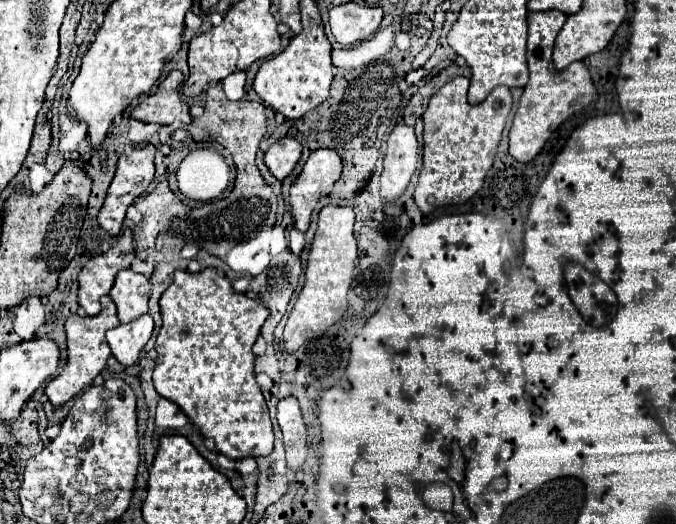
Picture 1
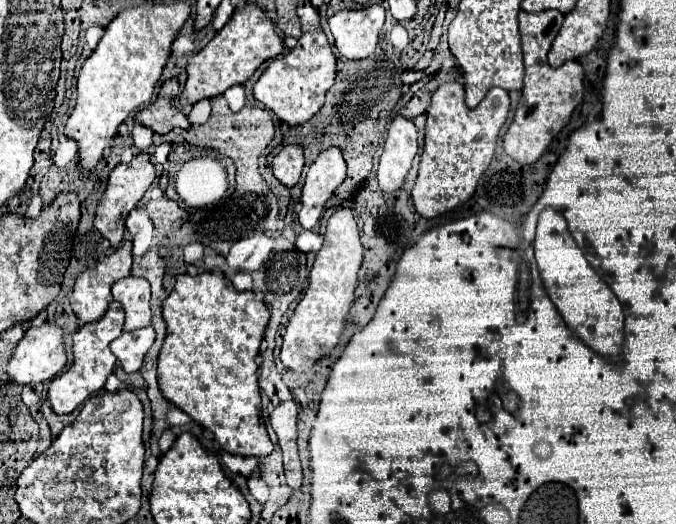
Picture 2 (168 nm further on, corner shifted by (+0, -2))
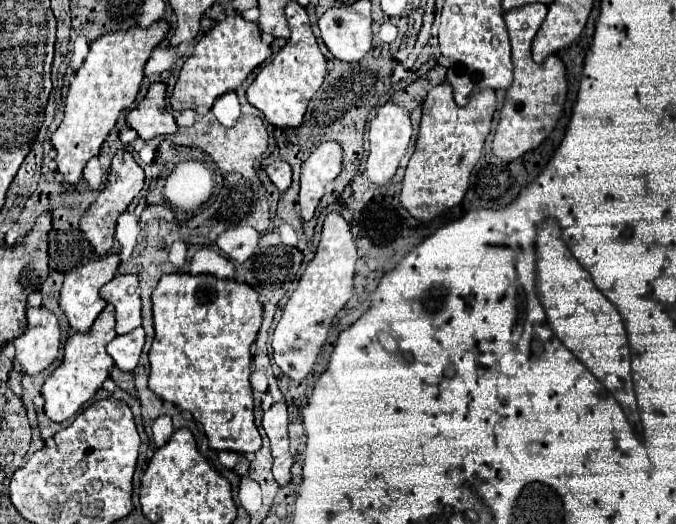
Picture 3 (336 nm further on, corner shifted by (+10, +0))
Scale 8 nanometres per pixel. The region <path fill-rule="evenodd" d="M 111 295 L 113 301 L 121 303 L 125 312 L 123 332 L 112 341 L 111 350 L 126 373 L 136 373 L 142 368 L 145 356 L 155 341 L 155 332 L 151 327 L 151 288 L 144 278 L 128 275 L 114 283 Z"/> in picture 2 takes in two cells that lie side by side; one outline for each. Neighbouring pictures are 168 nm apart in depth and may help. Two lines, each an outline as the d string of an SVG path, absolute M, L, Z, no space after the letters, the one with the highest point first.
M128 275L114 283L113 301L121 303L125 312L123 331L132 332L151 326L151 288L142 277Z
M151 326L136 331L123 331L111 343L111 350L119 361L119 366L128 374L136 373L142 368L150 348L155 341L155 332Z

